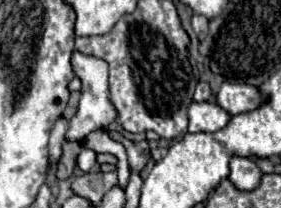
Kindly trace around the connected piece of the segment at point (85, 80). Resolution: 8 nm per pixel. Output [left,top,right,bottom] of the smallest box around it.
[65,52,117,142]

